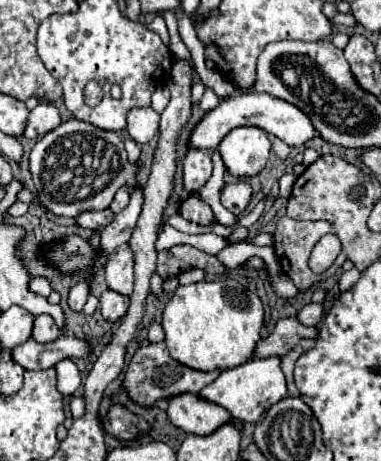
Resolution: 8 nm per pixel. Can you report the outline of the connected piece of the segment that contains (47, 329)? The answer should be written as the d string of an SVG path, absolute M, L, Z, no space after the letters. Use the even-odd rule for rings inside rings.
M40 314L35 318L33 324L33 338L37 342L53 342L61 336L61 330L55 326L55 322L51 320L48 314Z

